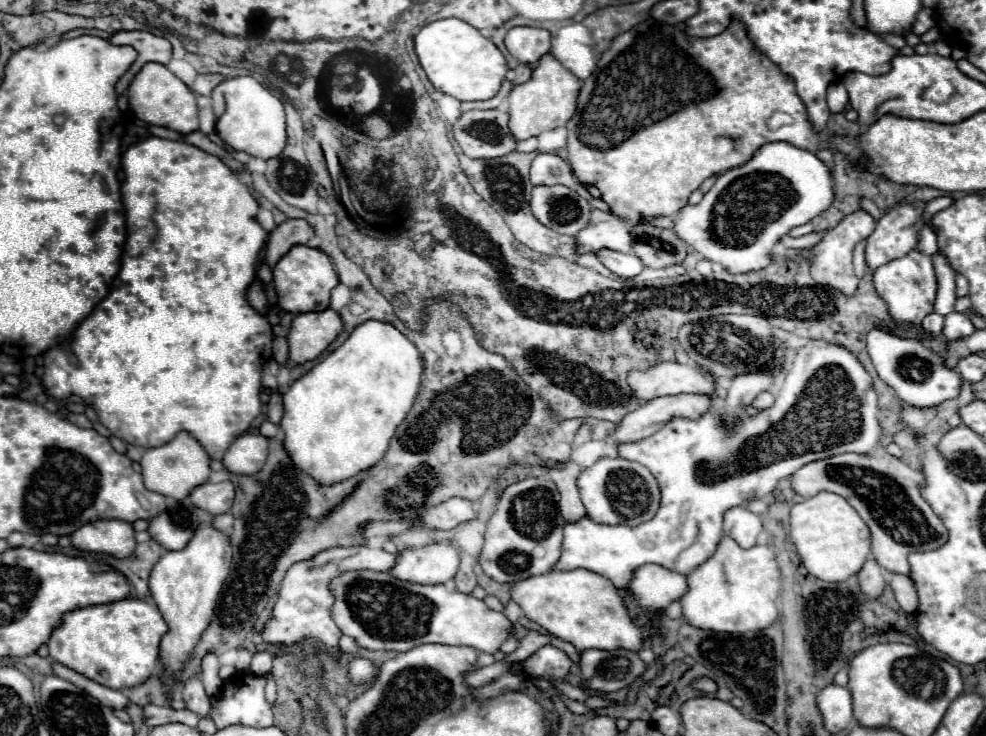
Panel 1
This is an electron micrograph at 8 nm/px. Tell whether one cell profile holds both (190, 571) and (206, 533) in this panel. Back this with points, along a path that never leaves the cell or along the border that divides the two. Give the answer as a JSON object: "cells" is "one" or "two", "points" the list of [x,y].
{"cells":"one","points":[[196,552]]}

